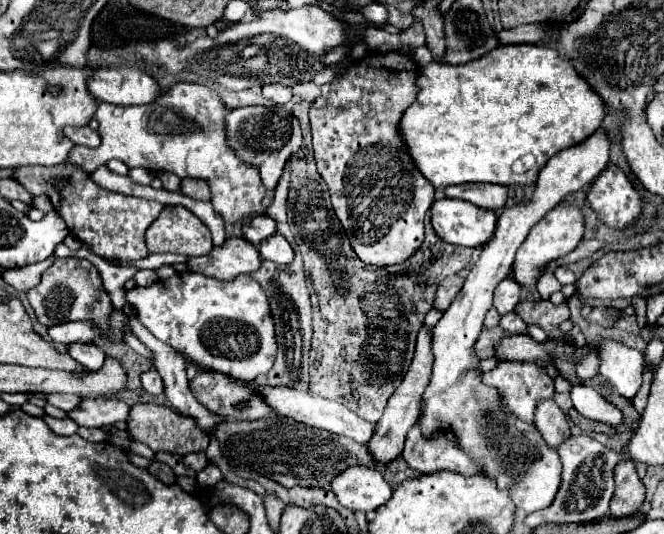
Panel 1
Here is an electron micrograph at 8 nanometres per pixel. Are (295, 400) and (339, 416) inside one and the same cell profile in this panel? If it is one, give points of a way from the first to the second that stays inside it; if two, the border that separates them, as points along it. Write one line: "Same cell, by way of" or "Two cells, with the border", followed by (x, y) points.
Same cell, by way of (318, 405)

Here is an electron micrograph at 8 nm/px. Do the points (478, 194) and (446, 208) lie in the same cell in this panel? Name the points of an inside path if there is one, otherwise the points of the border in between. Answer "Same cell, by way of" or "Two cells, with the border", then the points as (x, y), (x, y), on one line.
Two cells, with the border (446, 197), (449, 197), (450, 199), (469, 201), (470, 203), (474, 203), (474, 205), (479, 205), (481, 208), (491, 209), (495, 212)

